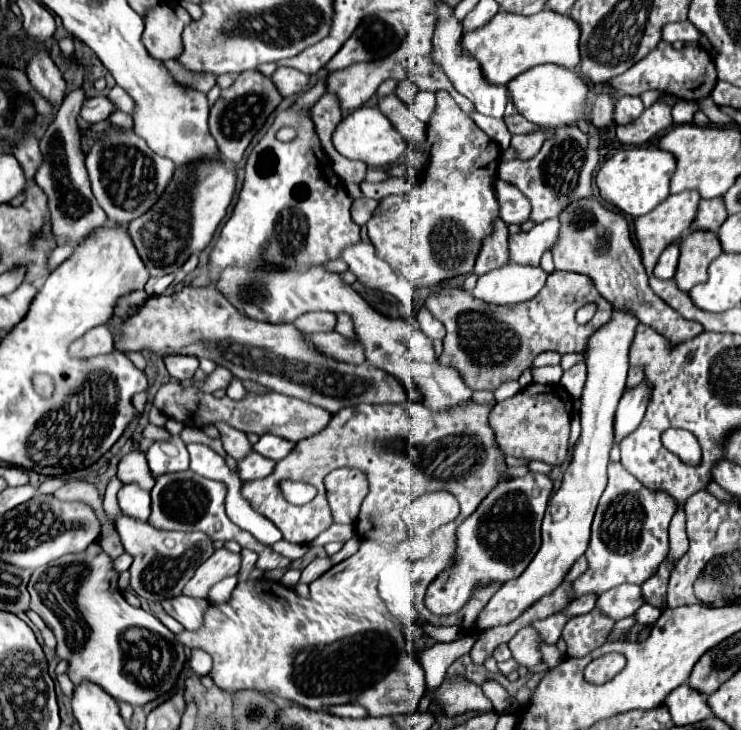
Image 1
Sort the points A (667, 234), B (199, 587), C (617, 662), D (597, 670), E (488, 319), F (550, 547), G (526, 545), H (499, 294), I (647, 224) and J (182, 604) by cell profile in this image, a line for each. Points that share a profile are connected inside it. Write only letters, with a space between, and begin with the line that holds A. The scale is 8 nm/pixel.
A I
B
C D
E
F
G
H
J

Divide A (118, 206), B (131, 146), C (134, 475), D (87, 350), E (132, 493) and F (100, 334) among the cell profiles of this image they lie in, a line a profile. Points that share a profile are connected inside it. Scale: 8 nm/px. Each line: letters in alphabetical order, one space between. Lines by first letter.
A B
C
D F
E

